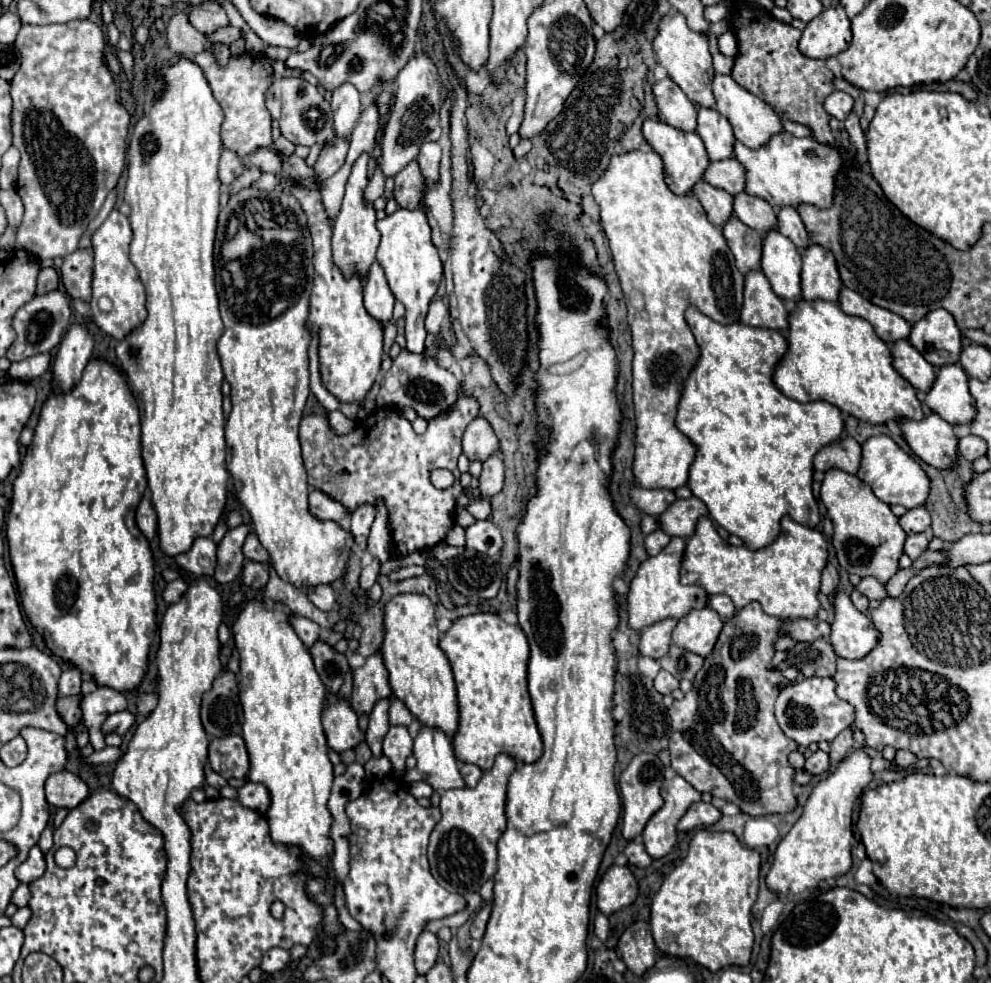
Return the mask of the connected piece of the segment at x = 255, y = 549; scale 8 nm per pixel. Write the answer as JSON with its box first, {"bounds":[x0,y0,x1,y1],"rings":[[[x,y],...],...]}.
{"bounds":[243,532,269,564],"rings":[[[253,532],[245,538],[243,554],[245,554],[245,558],[249,558],[249,560],[253,560],[253,562],[261,562],[261,564],[267,564],[267,562],[269,562],[267,550],[259,544],[259,538],[257,538]]]}

